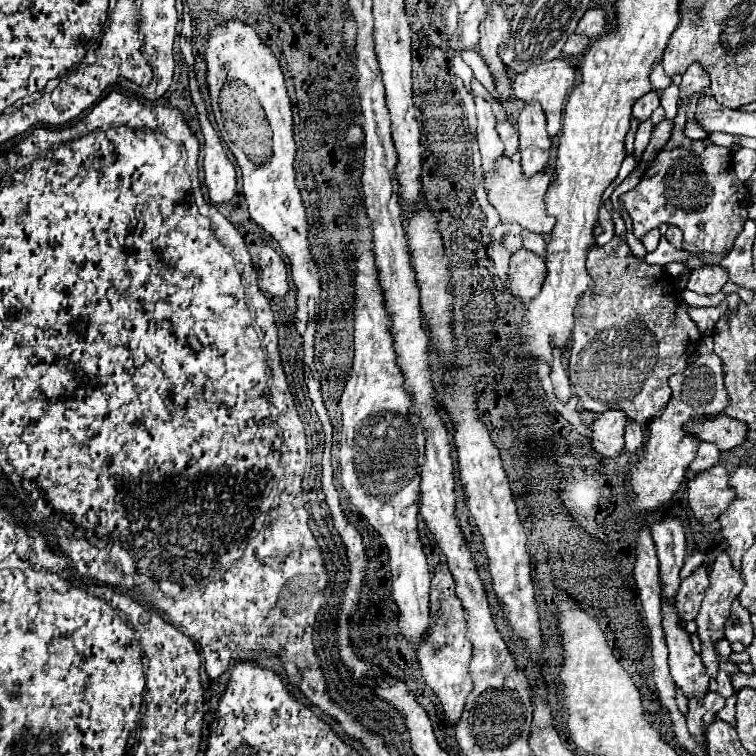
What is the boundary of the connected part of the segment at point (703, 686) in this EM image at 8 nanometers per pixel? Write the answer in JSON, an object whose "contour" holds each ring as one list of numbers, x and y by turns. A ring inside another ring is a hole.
{"contour":[[663,602,663,630,665,630,665,638,667,638,667,646,669,646,669,668,671,668,671,676,677,684,677,688,683,692,683,696,687,700,701,700,701,696,705,696,705,692,709,692,709,676,705,674,701,656,695,654,695,650,691,646,689,634,677,624,675,606,665,604,665,602]]}

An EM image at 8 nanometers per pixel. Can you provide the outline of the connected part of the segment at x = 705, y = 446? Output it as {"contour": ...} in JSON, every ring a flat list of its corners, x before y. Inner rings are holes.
{"contour":[[701,442,699,448,697,448,697,456,695,456,695,460,689,464,689,468,691,468,693,472,709,470,709,468,713,468,713,466,719,462,719,454,721,454,721,452,717,450,715,444,711,444,711,442]]}

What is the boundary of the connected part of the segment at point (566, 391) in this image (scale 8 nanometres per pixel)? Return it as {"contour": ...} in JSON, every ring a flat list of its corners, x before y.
{"contour":[[559,350,553,352,553,370,551,370,551,380,553,380,553,388,555,388,555,398,561,402,569,402,571,398,571,384,569,378,561,366,561,356]]}

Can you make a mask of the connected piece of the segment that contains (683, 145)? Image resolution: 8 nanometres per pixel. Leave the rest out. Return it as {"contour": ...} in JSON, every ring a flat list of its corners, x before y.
{"contour":[[691,64,679,86,683,106,675,116,675,128,669,142,645,170,641,182,619,200,631,216,635,238,641,238,661,224,671,224,683,232,683,250,691,254,727,254,733,248,733,240,747,222,747,206,751,202,751,194,747,186,737,180,731,166,731,152,727,148,715,146,709,140,689,140,683,134,687,122,687,100,707,86,707,72,699,64]]}

